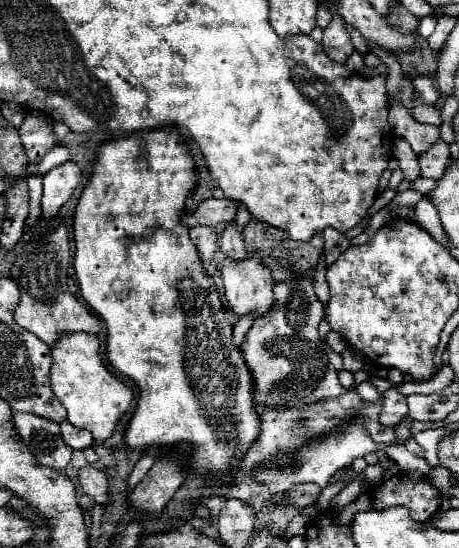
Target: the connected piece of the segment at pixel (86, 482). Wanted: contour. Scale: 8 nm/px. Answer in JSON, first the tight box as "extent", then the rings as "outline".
{"extent":[79,466,109,504],"outline":[[[93,466],[79,470],[79,486],[83,494],[89,496],[95,504],[105,504],[109,500],[107,498],[107,476]]]}

